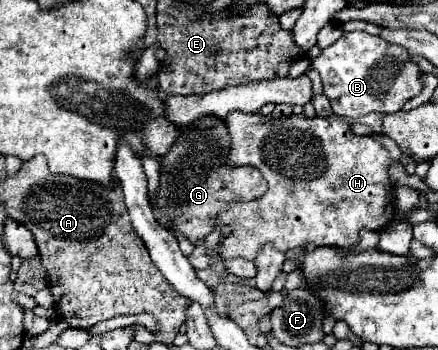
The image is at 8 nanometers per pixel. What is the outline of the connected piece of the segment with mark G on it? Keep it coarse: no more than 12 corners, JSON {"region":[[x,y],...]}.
{"region":[[204,116],[160,160],[156,222],[194,246],[268,184]]}

